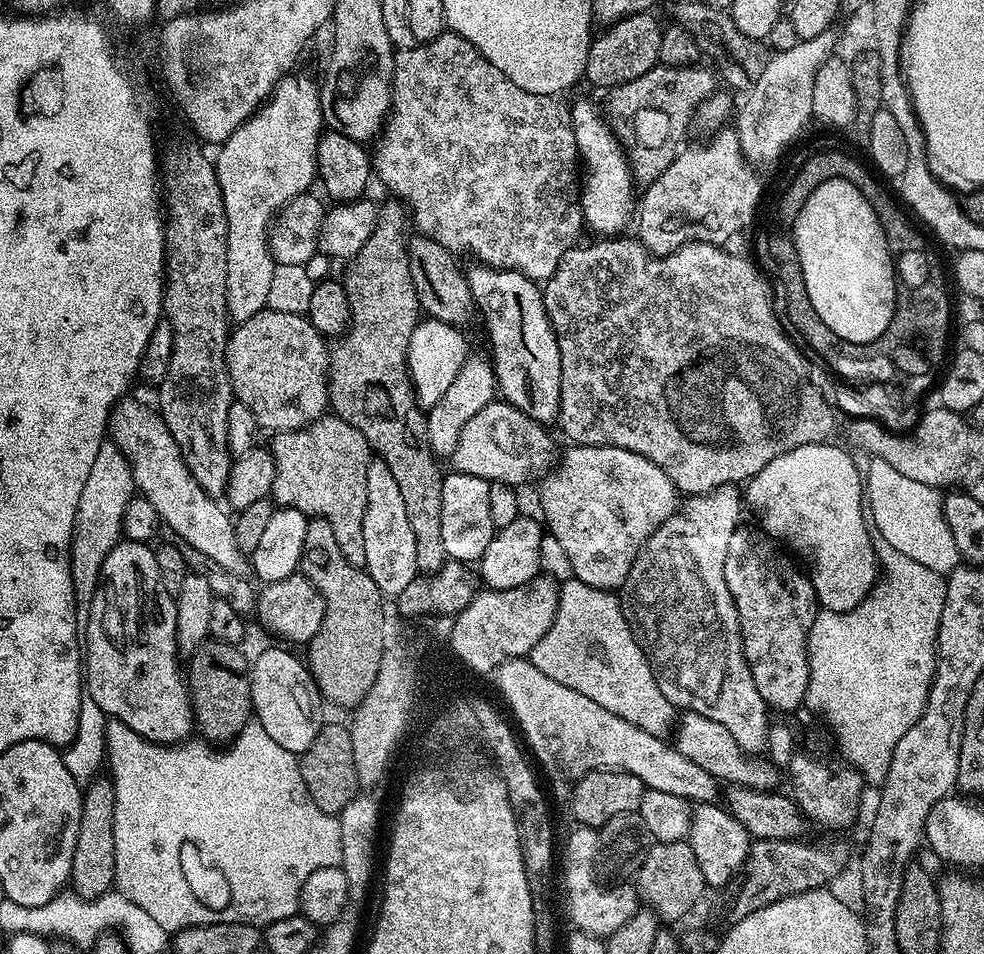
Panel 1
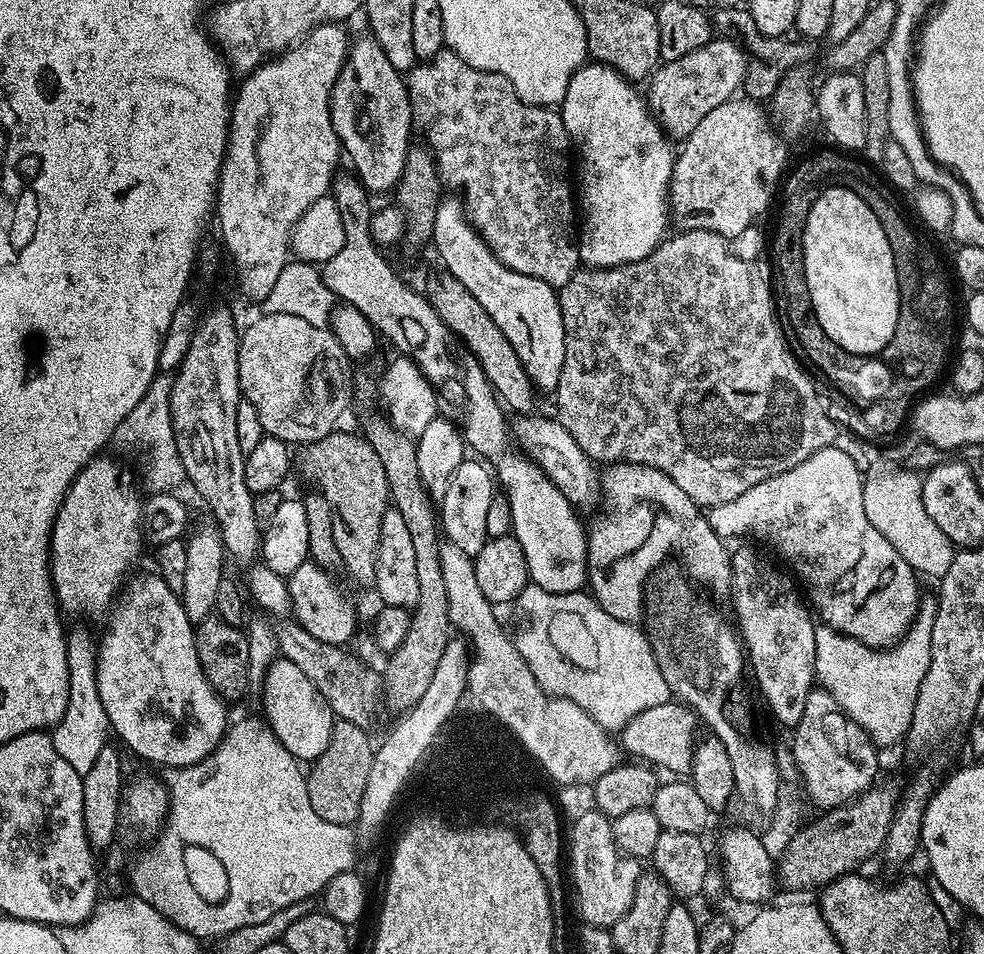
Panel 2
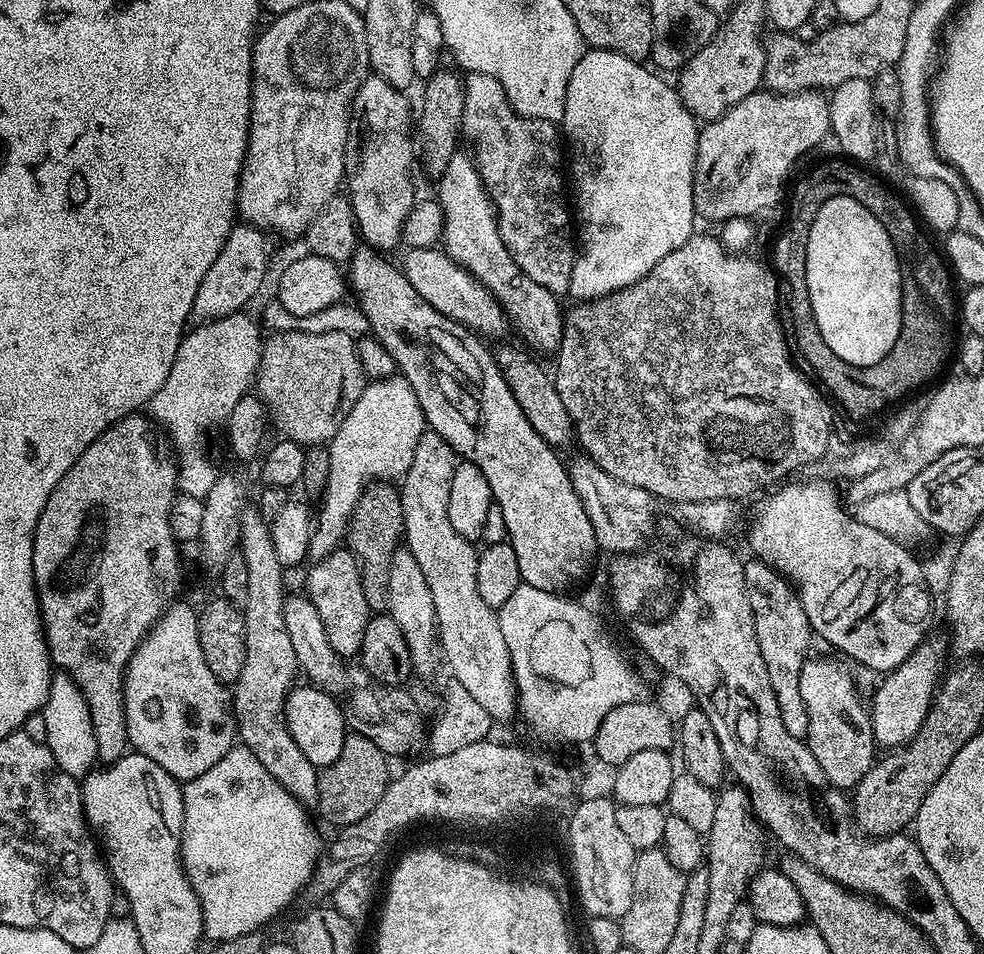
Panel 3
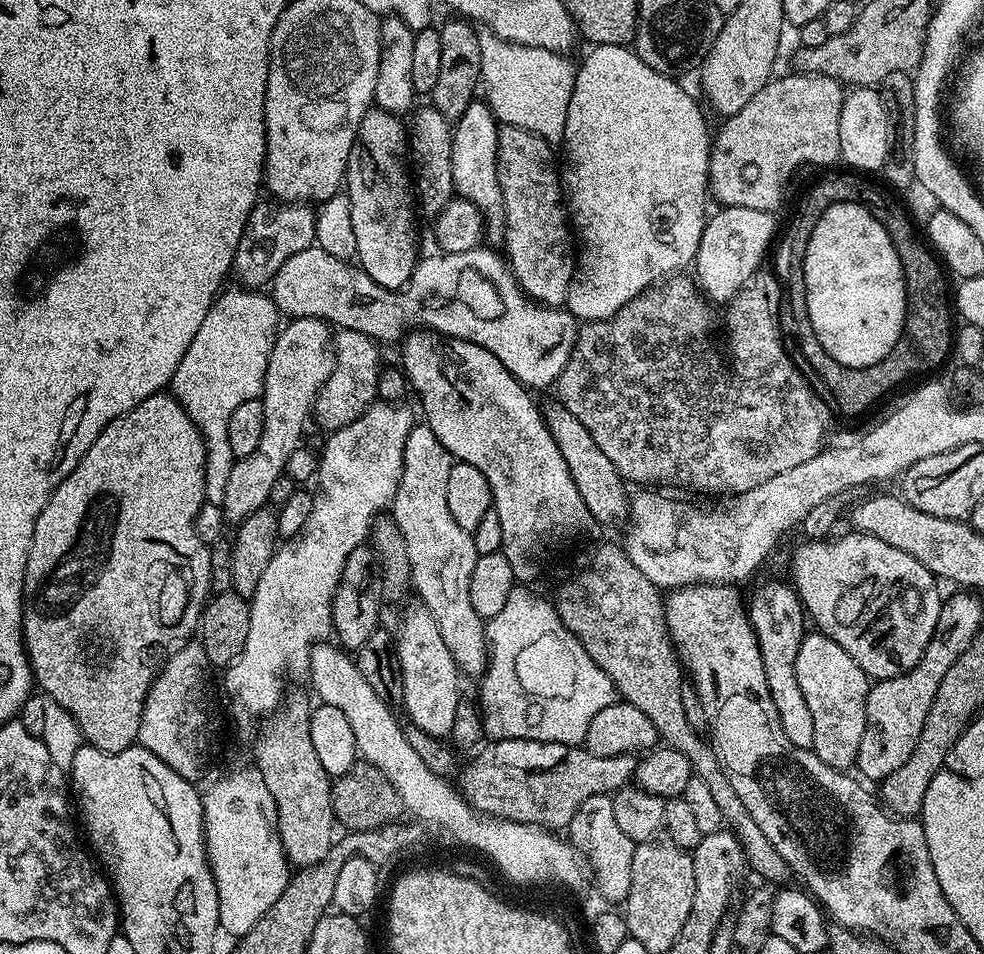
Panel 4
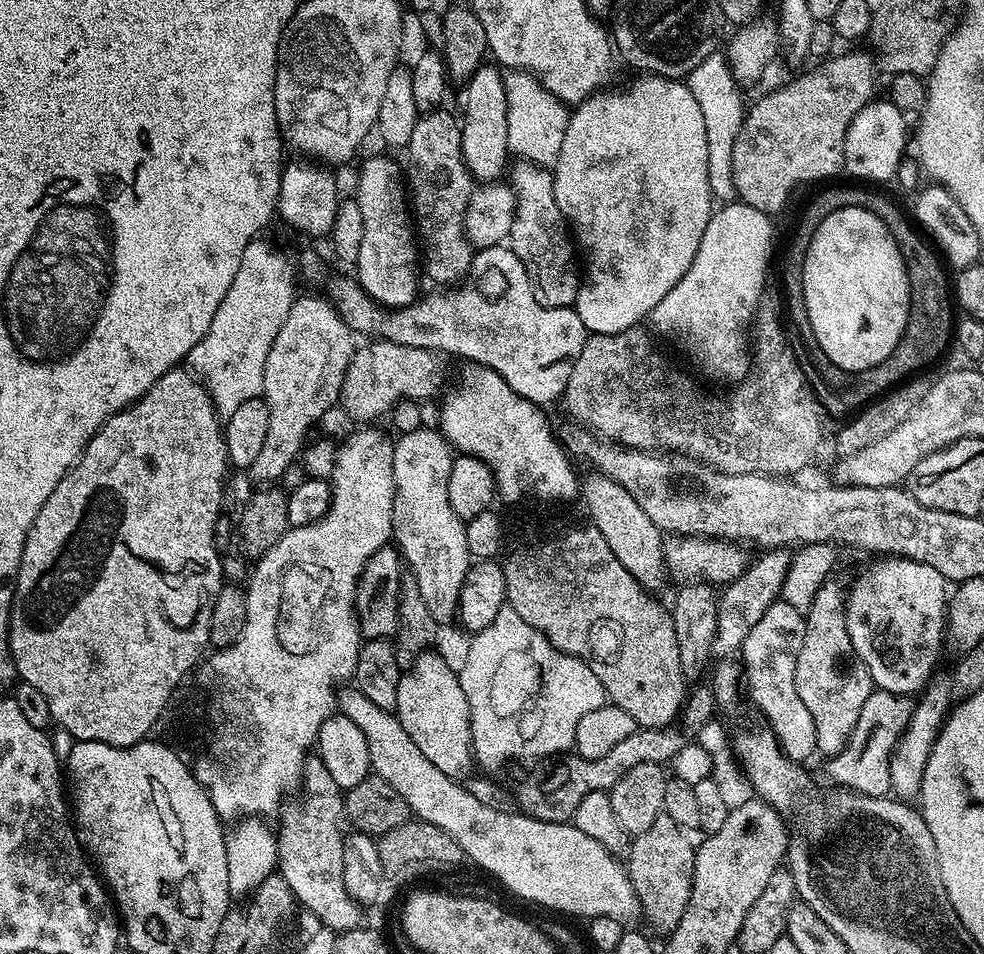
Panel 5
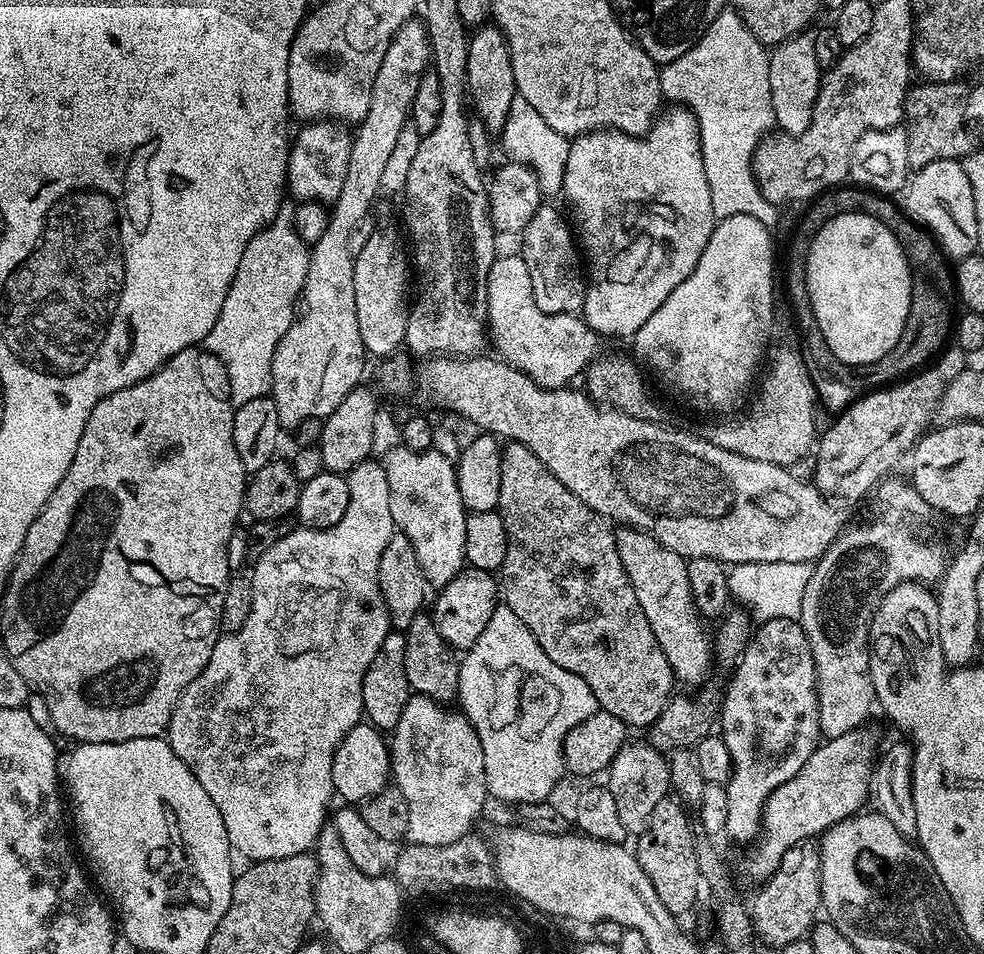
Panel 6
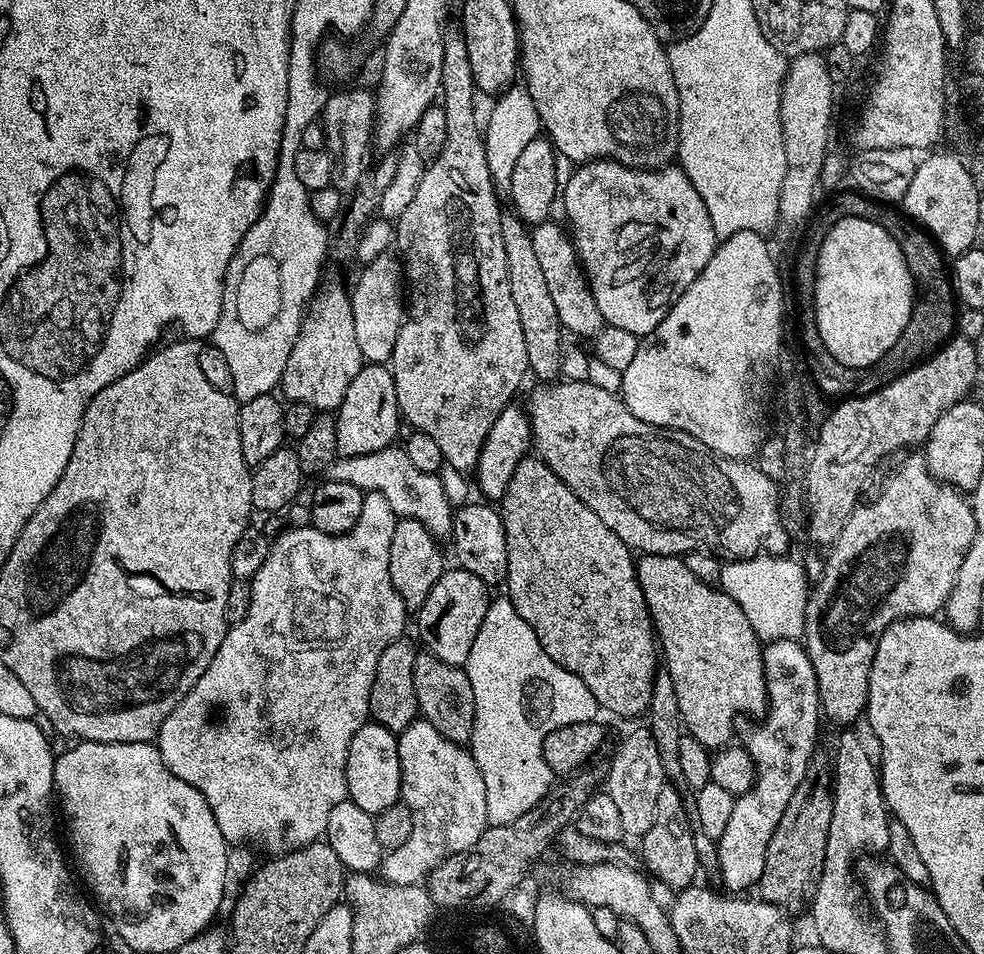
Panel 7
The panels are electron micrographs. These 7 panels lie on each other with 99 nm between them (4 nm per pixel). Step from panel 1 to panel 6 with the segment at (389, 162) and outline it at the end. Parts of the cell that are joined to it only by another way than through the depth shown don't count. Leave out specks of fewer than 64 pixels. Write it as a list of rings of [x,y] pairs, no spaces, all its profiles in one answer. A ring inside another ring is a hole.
[[[541,203],[534,218],[530,218],[519,237],[518,252],[526,262],[526,270],[530,270],[530,282],[538,310],[546,314],[580,314],[584,310],[586,268],[578,251],[578,240],[569,221],[564,221],[559,210],[548,204],[551,203]]]

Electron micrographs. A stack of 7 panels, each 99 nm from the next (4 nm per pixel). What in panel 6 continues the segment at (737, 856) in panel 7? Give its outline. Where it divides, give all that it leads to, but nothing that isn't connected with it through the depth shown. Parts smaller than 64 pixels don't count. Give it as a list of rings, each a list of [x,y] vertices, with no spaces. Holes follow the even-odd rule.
[[[774,618],[761,623],[752,632],[732,673],[728,693],[722,696],[718,708],[719,731],[736,755],[732,779],[726,785],[724,832],[747,845],[760,833],[768,796],[782,782],[790,782],[822,743],[814,658],[799,619]]]

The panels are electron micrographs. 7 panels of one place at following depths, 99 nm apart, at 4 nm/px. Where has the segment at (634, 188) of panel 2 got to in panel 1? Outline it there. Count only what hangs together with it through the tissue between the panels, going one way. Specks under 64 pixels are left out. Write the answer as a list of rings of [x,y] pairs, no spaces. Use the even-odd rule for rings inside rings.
[[[580,100],[571,105],[572,129],[576,143],[576,155],[582,165],[580,181],[580,209],[584,215],[584,223],[593,228],[600,238],[616,238],[624,227],[629,227],[634,216],[634,196],[632,200],[632,168],[628,164],[628,156],[624,147],[612,134],[608,127],[605,113],[592,100]]]

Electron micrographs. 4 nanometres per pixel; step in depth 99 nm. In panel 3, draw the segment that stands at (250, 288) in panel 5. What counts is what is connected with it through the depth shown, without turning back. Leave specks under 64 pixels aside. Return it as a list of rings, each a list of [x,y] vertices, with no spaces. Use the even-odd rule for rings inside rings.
[[[241,310],[239,312],[234,312],[229,316],[223,316],[222,318],[218,318],[217,320],[211,321],[207,324],[196,324],[192,329],[185,331],[184,340],[178,346],[178,354],[174,354],[174,366],[170,366],[170,374],[166,374],[166,382],[162,382],[162,386],[158,386],[158,394],[154,394],[154,398],[148,401],[146,408],[150,413],[151,419],[153,421],[156,420],[161,424],[164,428],[169,428],[170,431],[176,435],[177,440],[184,444],[184,468],[182,464],[182,488],[185,493],[189,496],[196,497],[205,497],[210,494],[210,486],[214,486],[214,482],[216,481],[216,477],[218,475],[218,469],[216,469],[216,464],[214,461],[208,457],[208,444],[204,439],[208,436],[208,430],[210,428],[216,428],[225,423],[227,421],[228,415],[234,410],[234,406],[238,406],[238,402],[241,398],[246,395],[249,391],[250,385],[255,381],[258,375],[258,369],[260,366],[260,353],[262,351],[262,335],[260,336],[260,332],[262,333],[262,328],[259,323],[254,319],[251,320],[248,317],[249,313],[247,311]]]

